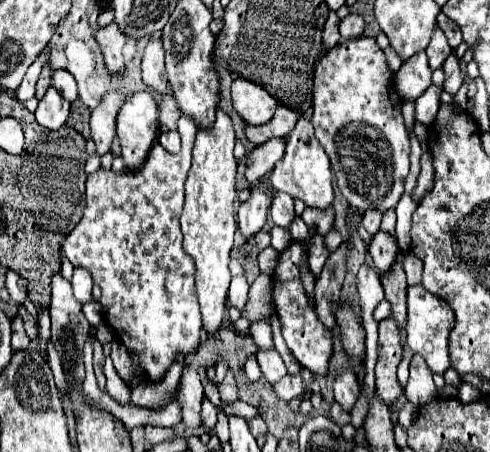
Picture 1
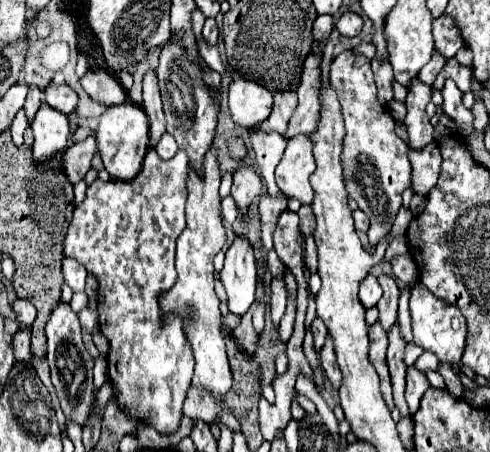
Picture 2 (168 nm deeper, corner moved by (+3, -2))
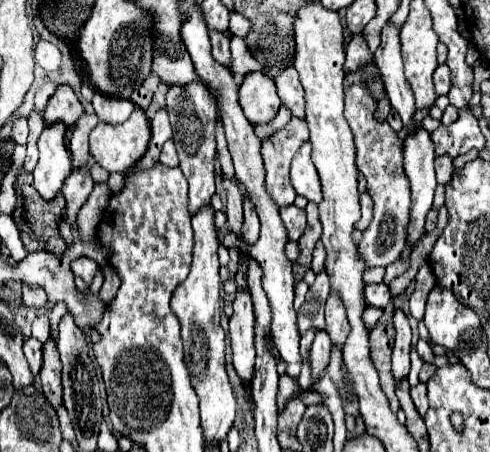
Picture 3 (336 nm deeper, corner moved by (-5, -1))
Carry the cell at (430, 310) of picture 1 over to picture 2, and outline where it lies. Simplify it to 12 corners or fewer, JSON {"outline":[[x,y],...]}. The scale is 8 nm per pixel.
{"outline":[[416,284],[414,342],[458,364],[468,326],[460,310]]}

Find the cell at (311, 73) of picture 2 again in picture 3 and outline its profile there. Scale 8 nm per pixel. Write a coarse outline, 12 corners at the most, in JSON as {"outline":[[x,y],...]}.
{"outline":[[292,117],[262,143],[266,191],[278,207],[294,203],[290,161],[308,141],[306,119]]}

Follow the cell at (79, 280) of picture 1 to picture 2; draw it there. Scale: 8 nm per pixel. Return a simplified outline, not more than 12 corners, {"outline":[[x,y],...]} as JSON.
{"outline":[[64,258],[62,272],[74,292],[86,286],[86,268]]}

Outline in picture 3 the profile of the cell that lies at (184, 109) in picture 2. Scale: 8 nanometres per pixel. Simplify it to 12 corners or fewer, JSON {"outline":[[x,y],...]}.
{"outline":[[198,83],[170,87],[190,213],[214,195],[218,109]]}

